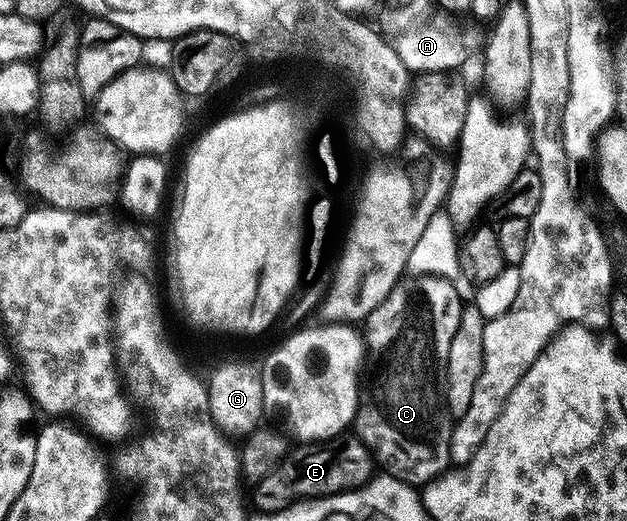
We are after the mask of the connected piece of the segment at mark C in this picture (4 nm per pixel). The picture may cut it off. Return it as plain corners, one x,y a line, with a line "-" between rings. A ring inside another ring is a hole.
405,275
401,277
394,290
394,302
396,301
396,309
385,308
383,310
384,317
388,320
388,325
392,329
396,329
400,325
400,333
396,333
392,337
392,346
389,349
372,349
369,348
364,354
364,364
362,366
362,380
360,382
360,402
356,404
356,420
354,422
355,436
359,437
363,445
370,450
373,455
375,464
380,465
385,474
398,478
399,481
405,481
413,487
423,487
428,482
439,477
445,472
450,465
450,435
452,434
452,426
454,418
448,411
448,404
444,402
444,384
446,383
446,367
448,366
448,356
450,355
450,343
454,340
454,333
458,331
460,326
460,311
462,308
462,300
456,294
455,284
451,280
447,280
440,276
411,276

